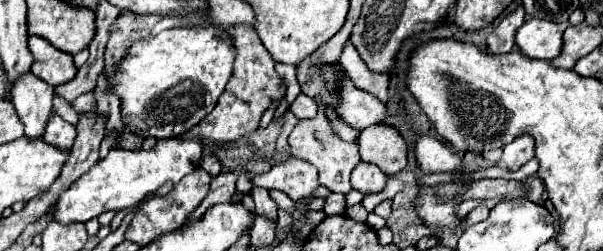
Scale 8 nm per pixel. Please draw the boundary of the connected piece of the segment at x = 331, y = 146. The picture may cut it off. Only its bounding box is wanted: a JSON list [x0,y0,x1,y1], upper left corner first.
[288,96,358,194]

